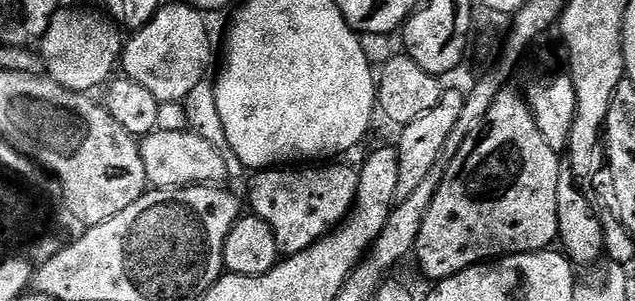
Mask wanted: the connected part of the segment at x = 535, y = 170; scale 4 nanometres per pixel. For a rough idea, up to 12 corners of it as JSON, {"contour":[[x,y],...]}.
{"contour":[[504,91],[424,215],[430,283],[558,241],[564,165]]}

